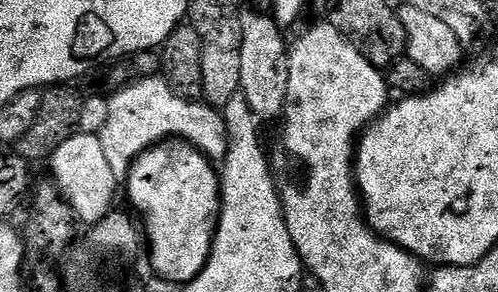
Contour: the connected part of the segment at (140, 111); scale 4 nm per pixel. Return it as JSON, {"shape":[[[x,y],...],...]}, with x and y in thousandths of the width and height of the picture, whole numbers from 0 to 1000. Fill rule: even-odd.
{"shape":[[[311,260],[267,281],[219,325],[219,342],[217,425],[209,425],[201,469],[209,538],[225,572],[225,603],[239,616],[259,599],[265,562],[291,514],[303,514],[319,486],[363,479],[392,500],[432,562],[444,558],[462,514],[462,483],[444,387],[404,346],[363,336],[331,264]]]}

